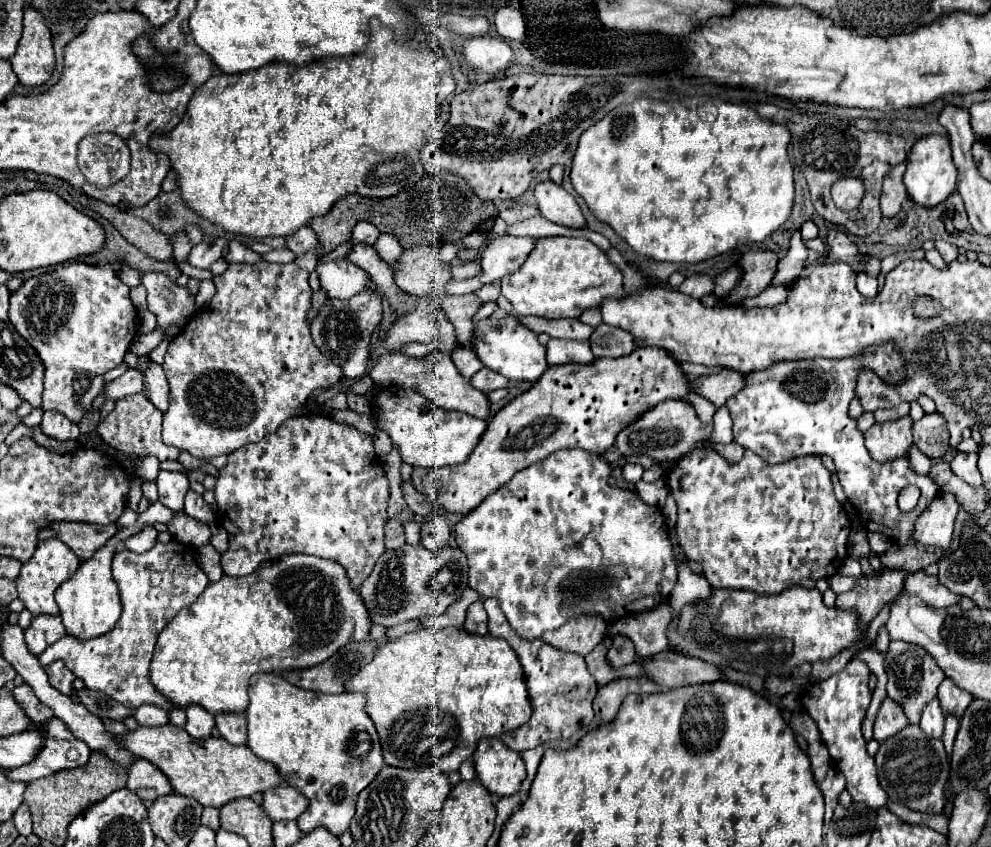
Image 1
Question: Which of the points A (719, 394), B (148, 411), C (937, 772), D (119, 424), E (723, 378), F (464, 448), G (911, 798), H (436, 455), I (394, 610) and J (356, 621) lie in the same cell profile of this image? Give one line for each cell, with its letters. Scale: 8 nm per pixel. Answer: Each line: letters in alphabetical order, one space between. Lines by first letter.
A E
B D
C G
F H
I
J

